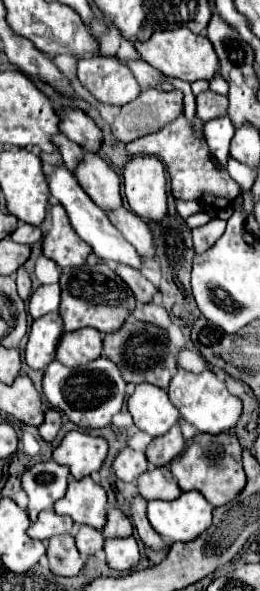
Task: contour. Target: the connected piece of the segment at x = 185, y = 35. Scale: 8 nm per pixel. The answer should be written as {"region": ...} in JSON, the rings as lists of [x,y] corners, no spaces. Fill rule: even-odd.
{"region":[[[179,27],[173,31],[159,31],[149,37],[149,41],[135,41],[135,49],[139,51],[141,59],[147,61],[151,67],[161,71],[167,77],[177,77],[183,81],[197,81],[197,79],[211,79],[217,71],[217,55],[213,51],[211,41],[205,35],[195,35],[187,27]]]}

